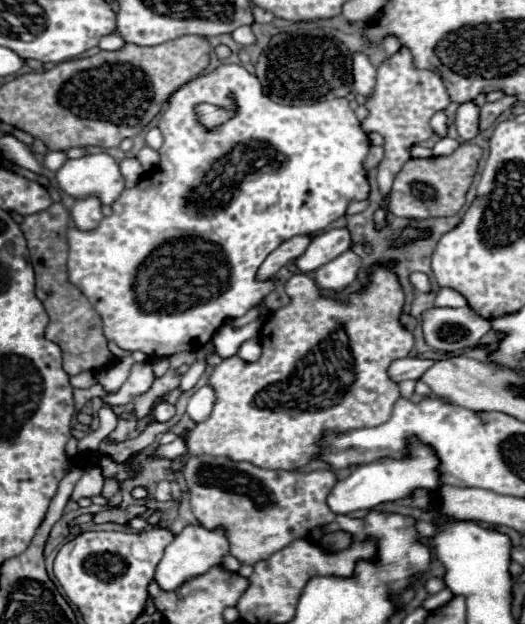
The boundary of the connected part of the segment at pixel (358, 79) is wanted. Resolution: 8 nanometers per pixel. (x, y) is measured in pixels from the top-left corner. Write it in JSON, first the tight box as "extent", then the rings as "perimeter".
{"extent":[353,54,377,98],"perimeter":[[[355,54],[353,56],[353,78],[355,78],[353,88],[355,88],[355,92],[369,98],[375,90],[375,76],[377,76],[377,72],[371,66],[371,62],[367,60],[367,56]]]}

